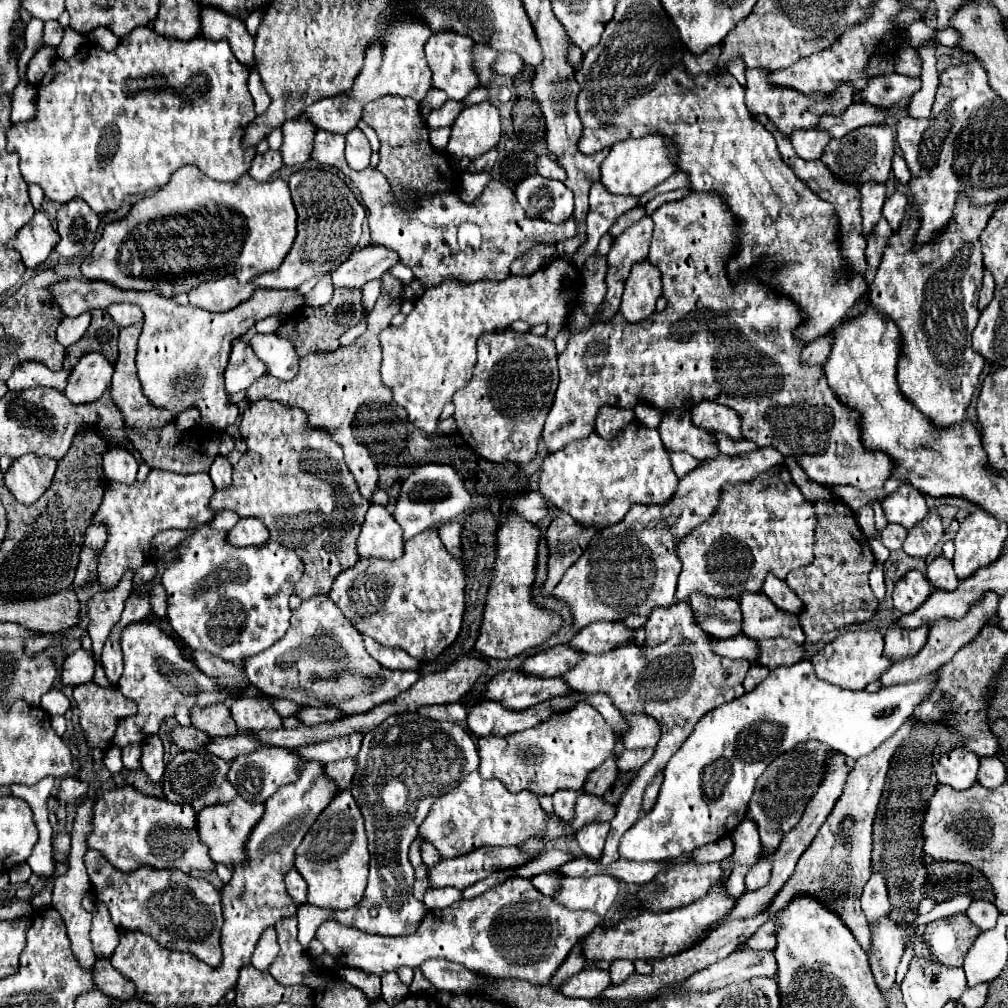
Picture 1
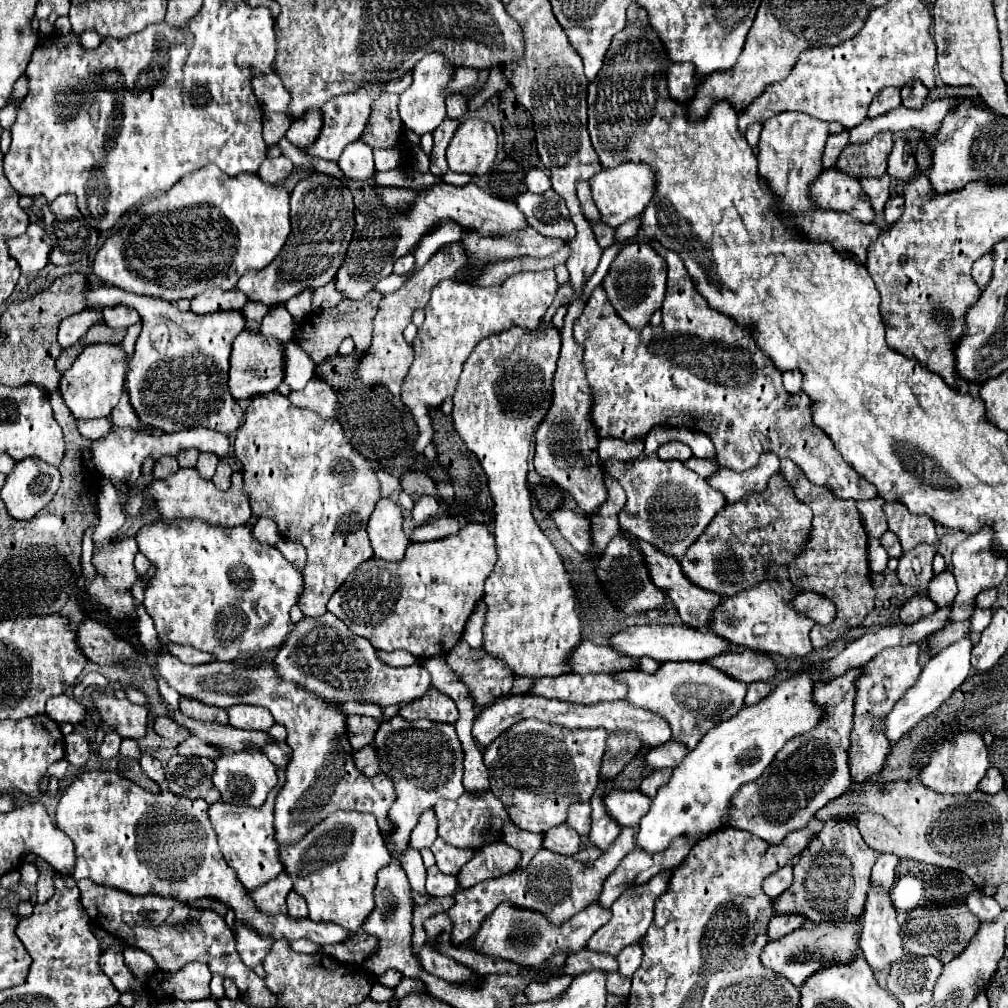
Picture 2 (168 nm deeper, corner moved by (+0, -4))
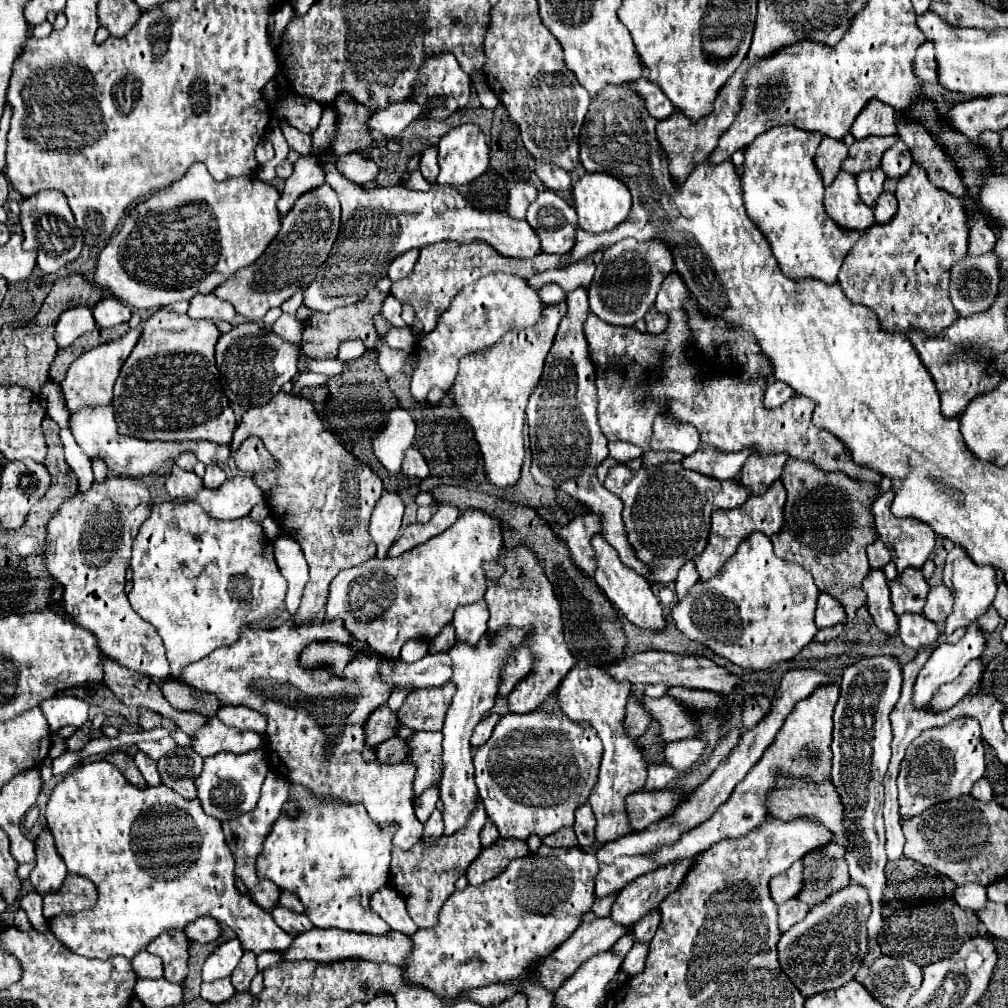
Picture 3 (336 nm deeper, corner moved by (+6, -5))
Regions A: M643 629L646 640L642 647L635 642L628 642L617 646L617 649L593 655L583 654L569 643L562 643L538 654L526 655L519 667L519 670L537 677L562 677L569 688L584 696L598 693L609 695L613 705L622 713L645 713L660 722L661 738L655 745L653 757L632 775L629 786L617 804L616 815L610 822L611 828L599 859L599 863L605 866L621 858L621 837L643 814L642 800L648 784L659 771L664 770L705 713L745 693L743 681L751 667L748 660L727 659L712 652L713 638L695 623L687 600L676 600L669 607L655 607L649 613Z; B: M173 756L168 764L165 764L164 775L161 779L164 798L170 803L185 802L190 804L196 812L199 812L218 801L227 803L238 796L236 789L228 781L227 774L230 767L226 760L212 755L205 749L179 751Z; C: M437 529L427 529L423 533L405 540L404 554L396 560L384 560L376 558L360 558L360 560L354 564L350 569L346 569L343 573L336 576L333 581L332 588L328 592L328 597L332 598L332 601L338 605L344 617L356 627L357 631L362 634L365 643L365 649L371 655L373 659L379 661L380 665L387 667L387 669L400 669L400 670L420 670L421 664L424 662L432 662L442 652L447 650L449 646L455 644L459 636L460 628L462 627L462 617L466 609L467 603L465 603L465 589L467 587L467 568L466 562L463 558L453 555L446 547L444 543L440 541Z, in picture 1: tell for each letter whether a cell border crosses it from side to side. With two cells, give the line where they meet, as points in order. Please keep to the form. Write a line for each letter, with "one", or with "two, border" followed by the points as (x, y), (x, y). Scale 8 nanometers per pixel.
A: two, border (583, 654), (572, 666), (560, 676)
B: one
C: two, border (363, 636), (370, 636), (389, 647), (401, 648), (421, 663)

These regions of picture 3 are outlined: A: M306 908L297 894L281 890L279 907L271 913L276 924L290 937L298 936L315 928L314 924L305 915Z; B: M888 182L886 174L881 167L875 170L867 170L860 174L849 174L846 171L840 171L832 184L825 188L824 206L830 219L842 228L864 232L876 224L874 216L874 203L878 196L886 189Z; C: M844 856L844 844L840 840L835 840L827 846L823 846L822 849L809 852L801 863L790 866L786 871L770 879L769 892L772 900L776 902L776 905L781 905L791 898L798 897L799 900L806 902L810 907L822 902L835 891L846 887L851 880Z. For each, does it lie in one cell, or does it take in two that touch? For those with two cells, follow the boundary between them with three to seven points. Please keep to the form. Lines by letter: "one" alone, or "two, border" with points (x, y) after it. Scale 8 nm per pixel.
A: two, border (279, 907), (288, 907), (304, 914)
B: two, border (855, 175), (854, 182), (858, 196), (867, 205), (872, 207)
C: two, border (800, 863), (804, 866), (802, 869), (804, 883), (797, 896)

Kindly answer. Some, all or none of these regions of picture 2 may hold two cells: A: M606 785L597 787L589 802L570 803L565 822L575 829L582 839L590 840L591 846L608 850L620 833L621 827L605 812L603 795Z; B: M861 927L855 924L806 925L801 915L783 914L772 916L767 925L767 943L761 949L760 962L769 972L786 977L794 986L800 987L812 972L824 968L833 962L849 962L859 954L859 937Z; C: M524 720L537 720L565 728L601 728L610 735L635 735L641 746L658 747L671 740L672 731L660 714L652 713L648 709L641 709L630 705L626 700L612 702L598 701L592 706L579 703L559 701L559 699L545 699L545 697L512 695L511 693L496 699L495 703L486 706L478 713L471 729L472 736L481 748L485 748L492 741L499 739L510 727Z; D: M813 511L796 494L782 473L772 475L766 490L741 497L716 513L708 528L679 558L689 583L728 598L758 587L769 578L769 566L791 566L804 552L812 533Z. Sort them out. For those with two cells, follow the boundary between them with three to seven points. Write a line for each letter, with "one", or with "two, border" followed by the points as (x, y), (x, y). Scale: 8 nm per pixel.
A: two, border (589, 801), (591, 810), (587, 837)
B: two, border (805, 925), (799, 926), (786, 936), (769, 941)
C: one
D: one

